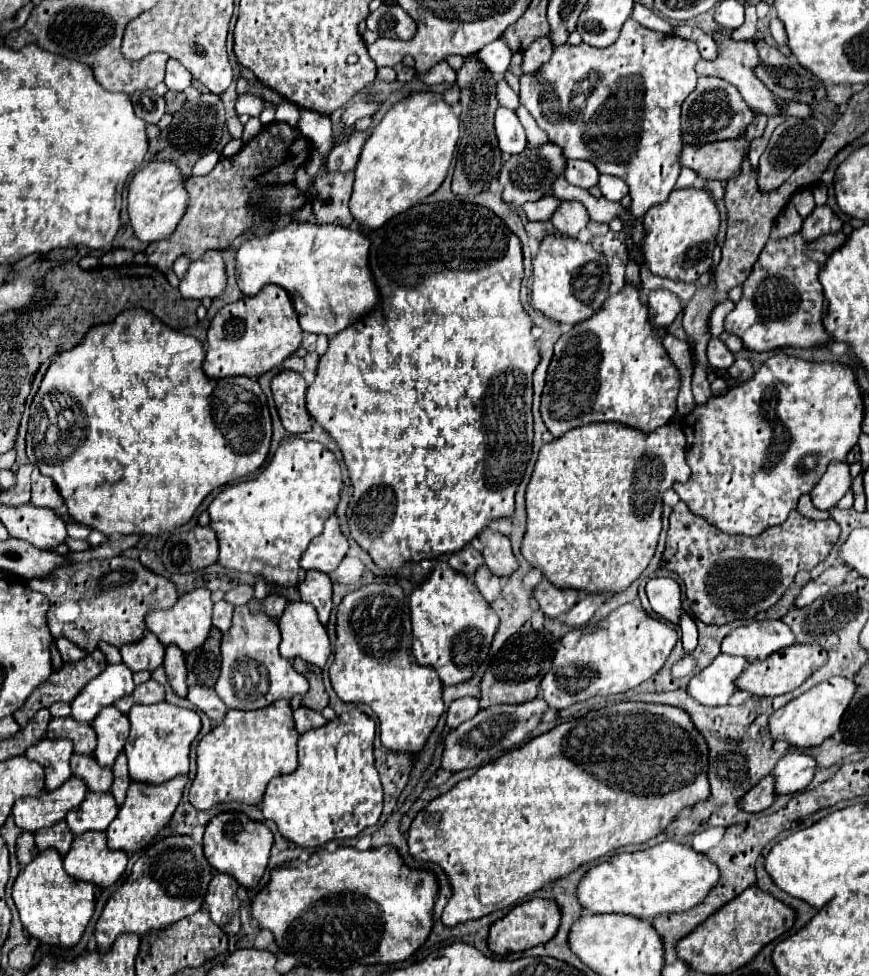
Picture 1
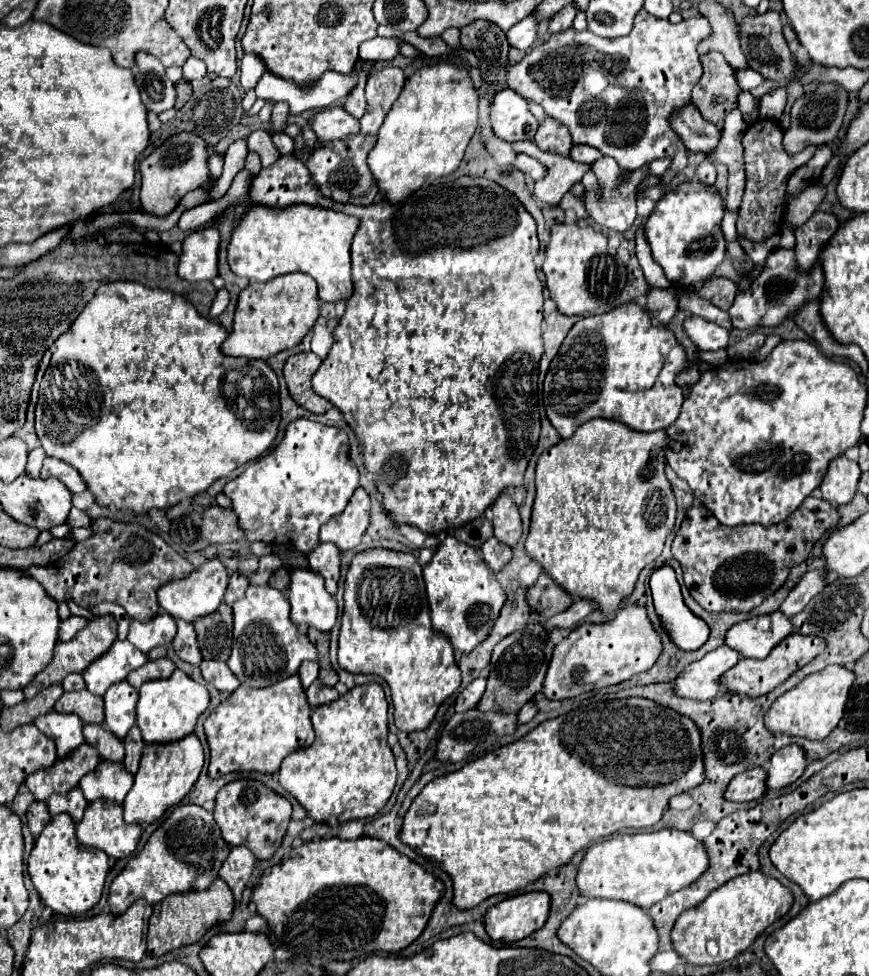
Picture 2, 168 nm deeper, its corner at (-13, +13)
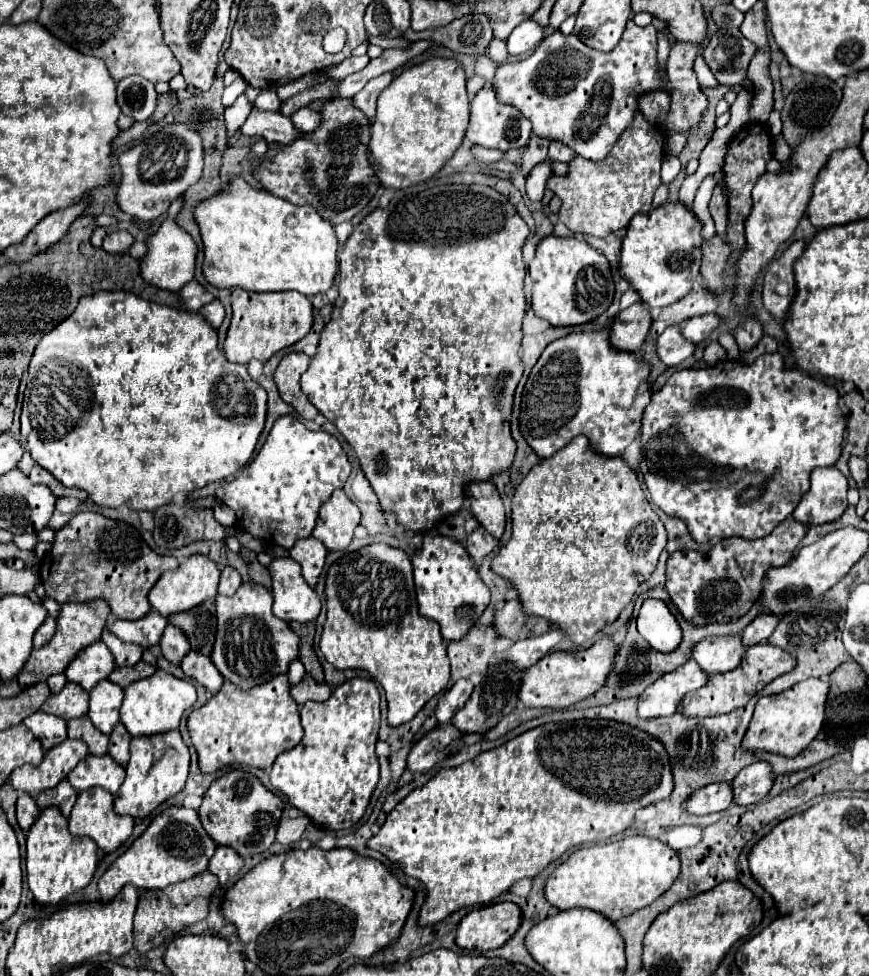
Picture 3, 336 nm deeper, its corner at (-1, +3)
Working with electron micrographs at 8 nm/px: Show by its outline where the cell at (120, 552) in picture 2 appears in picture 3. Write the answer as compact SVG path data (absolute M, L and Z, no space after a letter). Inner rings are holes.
M82 511L56 531L52 549L40 561L40 581L46 595L60 605L68 601L84 603L106 599L118 619L136 621L150 611L148 591L152 585L164 571L176 567L176 557L154 553L132 525L108 519L94 511Z

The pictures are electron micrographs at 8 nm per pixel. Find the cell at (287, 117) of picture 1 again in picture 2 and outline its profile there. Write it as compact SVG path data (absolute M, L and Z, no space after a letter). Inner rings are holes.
M359 59L352 75L342 75L329 70L324 73L316 83L305 87L300 87L300 85L296 85L294 81L288 81L288 79L280 79L280 77L276 77L274 73L264 73L264 77L260 79L260 83L256 85L254 91L256 91L256 97L260 97L260 99L284 101L284 103L288 103L288 105L290 105L290 113L292 113L292 115L300 115L300 113L304 113L306 109L324 108L346 97L346 95L354 89L356 77L358 77L362 71L362 65L363 61Z

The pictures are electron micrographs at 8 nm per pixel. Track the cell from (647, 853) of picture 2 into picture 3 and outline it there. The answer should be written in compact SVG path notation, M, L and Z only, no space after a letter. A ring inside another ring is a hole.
M624 837L606 845L590 845L576 849L560 863L544 885L548 903L556 909L586 907L602 913L610 921L618 921L658 899L680 875L680 859L666 843L650 837Z

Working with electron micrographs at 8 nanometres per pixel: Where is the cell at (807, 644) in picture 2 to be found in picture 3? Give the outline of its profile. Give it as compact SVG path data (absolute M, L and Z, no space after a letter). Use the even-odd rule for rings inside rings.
M770 643L752 645L746 649L740 667L726 671L726 673L720 673L720 675L712 675L704 687L688 693L684 697L680 713L684 717L714 717L714 715L722 715L722 713L730 713L734 709L740 709L756 693L760 693L764 689L764 685L768 685L776 677L788 673L794 665L796 665L796 659L790 653L782 651L780 647L774 647Z

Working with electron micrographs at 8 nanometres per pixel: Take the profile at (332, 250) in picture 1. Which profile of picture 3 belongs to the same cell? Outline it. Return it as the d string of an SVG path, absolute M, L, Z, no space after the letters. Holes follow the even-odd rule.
M230 177L228 185L194 205L194 221L200 227L202 243L204 243L204 263L202 273L204 279L218 287L218 289L246 289L246 291L288 291L294 289L298 293L304 293L306 297L314 297L316 293L326 293L338 273L338 239L334 233L334 227L324 221L312 207L304 205L292 205L264 189L250 187L242 177ZM288 215L296 215L296 225L290 227L286 223Z

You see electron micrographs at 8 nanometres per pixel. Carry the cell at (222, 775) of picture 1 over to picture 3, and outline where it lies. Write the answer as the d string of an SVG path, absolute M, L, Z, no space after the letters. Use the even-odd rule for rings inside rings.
M276 675L252 691L240 691L224 681L222 689L200 709L194 709L186 721L190 741L196 747L202 773L214 773L228 765L252 765L270 769L276 757L296 747L302 739L298 705L290 697L288 675Z

